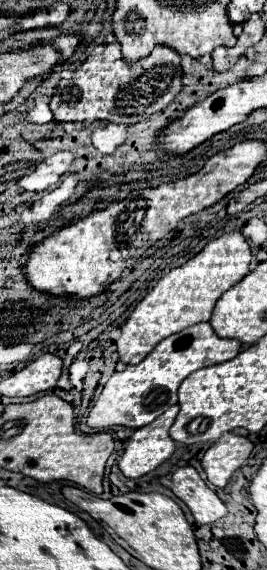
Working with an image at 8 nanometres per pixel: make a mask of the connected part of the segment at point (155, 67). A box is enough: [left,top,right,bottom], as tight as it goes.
[50,42,182,124]

